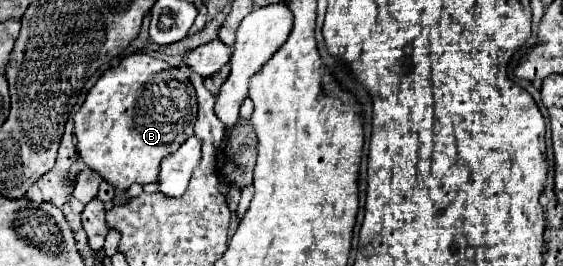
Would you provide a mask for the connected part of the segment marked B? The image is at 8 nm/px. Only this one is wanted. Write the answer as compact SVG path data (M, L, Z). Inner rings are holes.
M144 53L128 55L118 67L108 69L86 95L80 111L74 117L74 133L78 139L78 153L86 165L108 181L118 193L126 191L132 183L154 183L158 179L158 167L162 159L174 151L192 135L196 123L196 95L182 67L170 67L162 59L154 59Z

